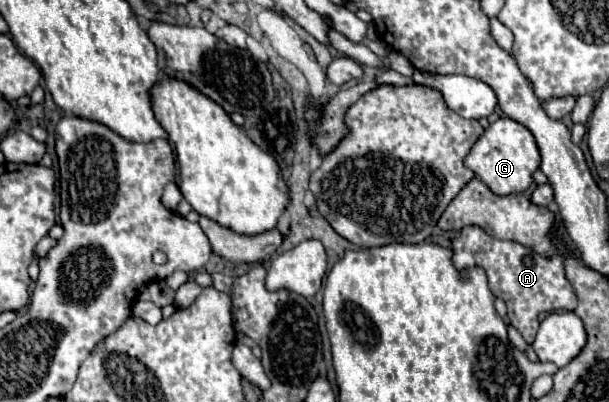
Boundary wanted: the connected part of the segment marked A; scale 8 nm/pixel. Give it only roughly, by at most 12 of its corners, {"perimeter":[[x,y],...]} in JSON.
{"perimeter":[[479,226],[455,268],[485,268],[527,344],[541,312],[575,310],[561,252],[541,256]]}

